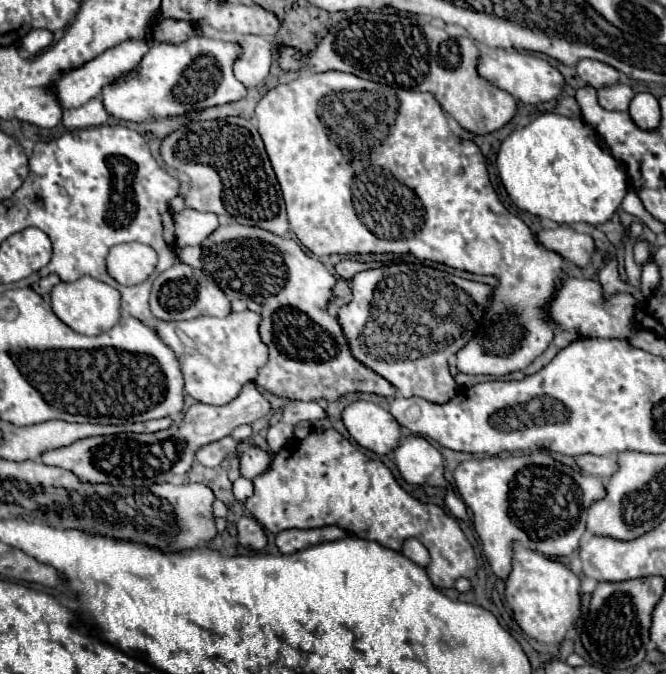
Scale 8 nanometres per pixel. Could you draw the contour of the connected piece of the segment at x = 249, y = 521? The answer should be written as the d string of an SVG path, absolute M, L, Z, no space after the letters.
M242 517L238 521L238 543L248 551L262 551L268 543L262 525L254 517Z

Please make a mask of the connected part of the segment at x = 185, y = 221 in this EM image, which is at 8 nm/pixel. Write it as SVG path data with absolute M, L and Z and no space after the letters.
M184 209L174 217L174 223L176 223L176 245L186 247L202 243L218 227L218 217L214 213Z

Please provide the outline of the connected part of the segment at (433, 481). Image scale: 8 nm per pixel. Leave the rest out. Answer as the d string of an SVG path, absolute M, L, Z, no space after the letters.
M408 437L396 449L396 465L410 485L450 487L444 477L444 457L424 437Z

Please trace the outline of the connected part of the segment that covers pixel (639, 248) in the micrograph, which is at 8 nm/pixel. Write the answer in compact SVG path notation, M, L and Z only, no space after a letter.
M638 241L638 243L634 245L634 261L636 261L638 265L644 265L648 259L650 259L650 245Z

